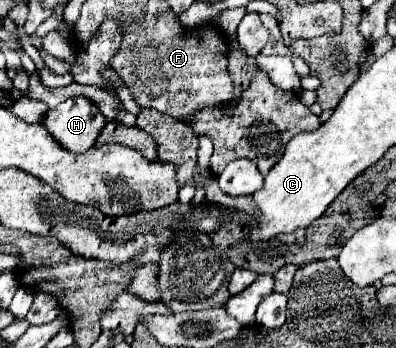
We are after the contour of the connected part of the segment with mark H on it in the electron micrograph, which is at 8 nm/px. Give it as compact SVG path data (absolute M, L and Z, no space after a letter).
M75 96L47 110L43 124L47 132L67 150L87 152L95 146L97 134L101 134L107 118L93 100Z

